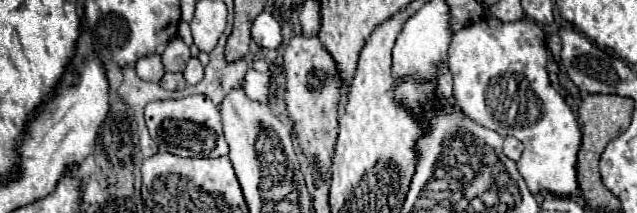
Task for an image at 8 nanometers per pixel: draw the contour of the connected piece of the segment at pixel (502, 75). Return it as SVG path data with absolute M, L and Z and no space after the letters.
M484 18L480 22L474 22L452 36L448 48L448 68L454 76L454 96L462 112L474 122L498 132L500 136L514 136L524 144L522 158L516 162L516 166L534 196L542 190L558 196L570 196L578 192L576 164L582 144L582 132L570 106L550 84L546 72L544 32L538 24L526 18L512 24L500 22L496 18Z

